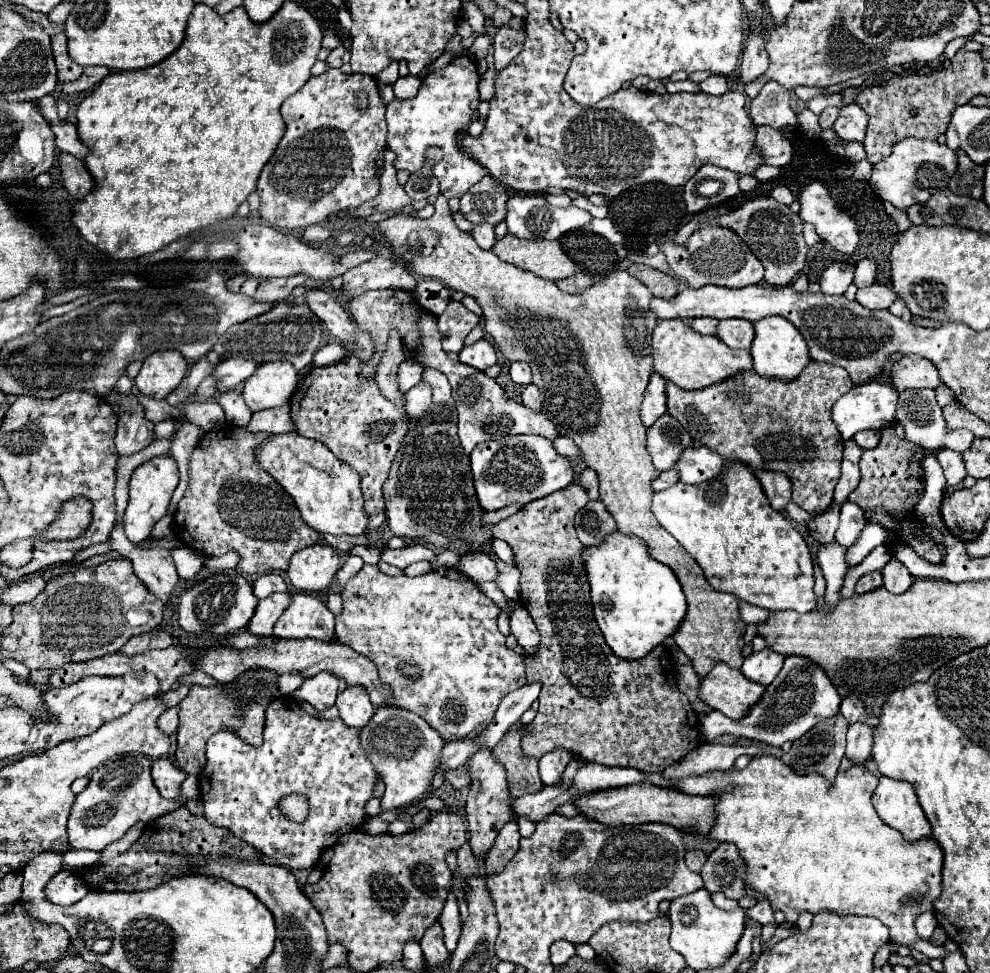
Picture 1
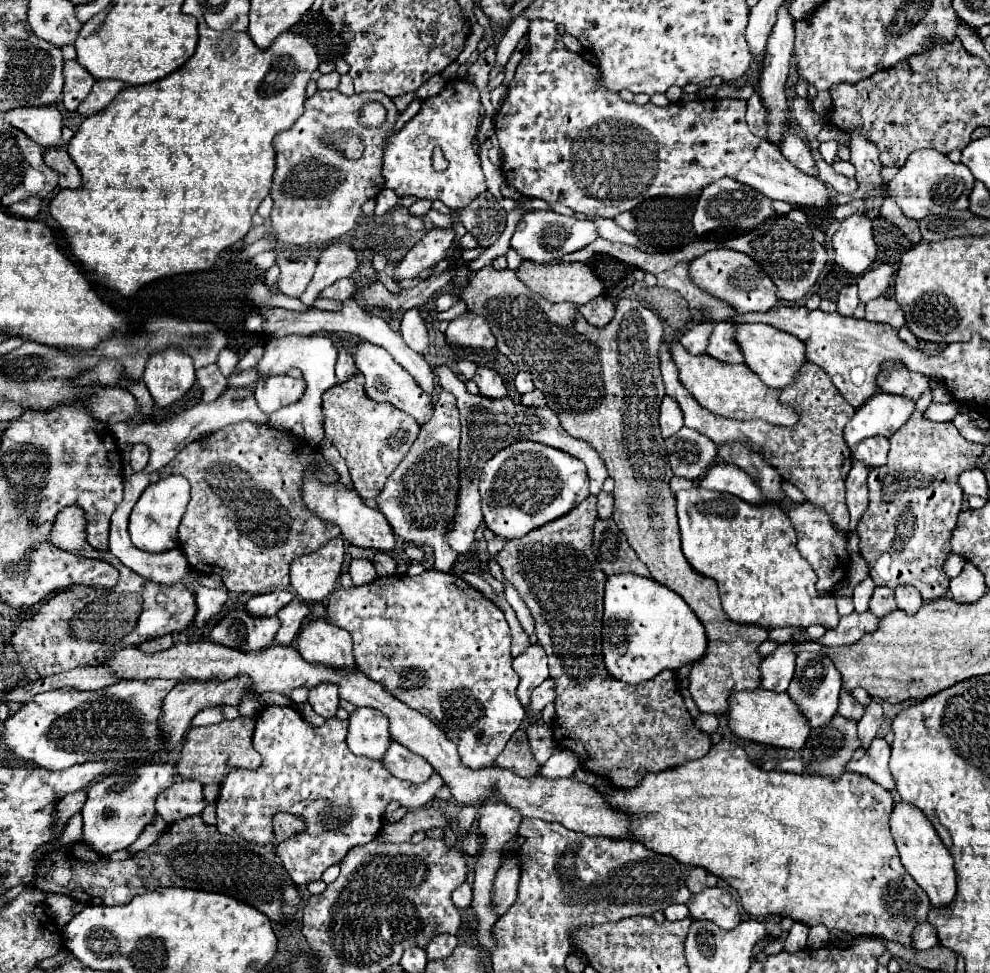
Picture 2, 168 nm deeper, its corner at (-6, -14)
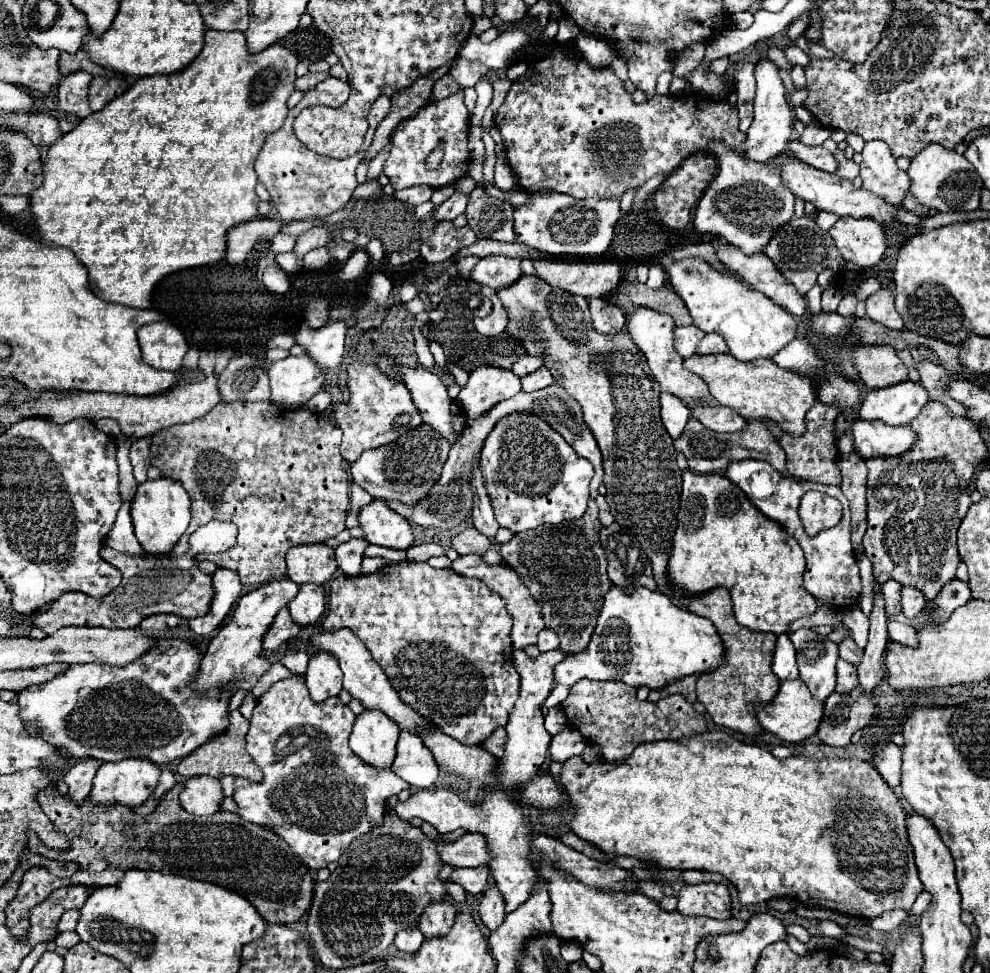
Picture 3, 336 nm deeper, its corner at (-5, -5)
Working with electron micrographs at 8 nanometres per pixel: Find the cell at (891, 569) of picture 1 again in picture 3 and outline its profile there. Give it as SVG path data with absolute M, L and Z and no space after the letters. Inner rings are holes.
M911 585L901 589L901 605L903 605L903 615L909 619L915 619L927 605L923 593L919 589L913 589Z

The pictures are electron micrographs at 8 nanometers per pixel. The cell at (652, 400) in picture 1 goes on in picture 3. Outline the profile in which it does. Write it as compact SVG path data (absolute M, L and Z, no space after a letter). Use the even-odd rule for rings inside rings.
M661 393L661 421L669 435L675 439L681 435L687 419L689 419L689 407L679 399L669 393Z

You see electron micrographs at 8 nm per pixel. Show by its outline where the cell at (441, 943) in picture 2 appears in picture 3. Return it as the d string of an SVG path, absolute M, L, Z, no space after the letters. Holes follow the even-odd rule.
M441 901L441 903L429 905L419 917L417 925L419 925L419 931L425 935L425 939L433 939L449 933L449 929L453 927L453 921L455 921L455 907L447 901Z

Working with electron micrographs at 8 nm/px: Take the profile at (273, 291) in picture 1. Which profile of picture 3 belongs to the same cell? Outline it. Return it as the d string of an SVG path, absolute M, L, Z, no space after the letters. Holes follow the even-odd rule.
M313 227L313 229L305 231L305 233L301 233L301 235L297 237L295 247L293 247L295 257L297 257L297 259L303 259L311 249L317 249L317 247L327 245L329 239L331 239L329 231L331 231L329 227Z

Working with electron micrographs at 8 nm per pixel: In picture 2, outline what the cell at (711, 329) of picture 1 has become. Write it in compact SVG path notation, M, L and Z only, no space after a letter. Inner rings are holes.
M710 322L694 324L690 330L686 330L686 332L680 336L678 342L680 342L690 354L704 354L706 346L708 346L710 330L712 330L712 324L710 324Z

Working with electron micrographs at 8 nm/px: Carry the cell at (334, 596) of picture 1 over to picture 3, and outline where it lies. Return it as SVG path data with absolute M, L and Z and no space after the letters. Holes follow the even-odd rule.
M351 539L335 549L335 559L345 575L357 576L361 574L361 562L367 545L369 543L365 539Z

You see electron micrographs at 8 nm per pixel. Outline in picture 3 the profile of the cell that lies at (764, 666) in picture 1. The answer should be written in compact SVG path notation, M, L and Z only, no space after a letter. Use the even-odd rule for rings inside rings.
M787 633L777 635L775 653L773 653L773 673L777 675L779 681L787 681L787 679L797 679L799 677L797 663L795 663L795 647L789 641Z

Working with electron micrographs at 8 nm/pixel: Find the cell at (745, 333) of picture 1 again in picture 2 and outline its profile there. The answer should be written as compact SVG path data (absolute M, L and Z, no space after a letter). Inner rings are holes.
M728 322L714 324L714 330L710 334L710 342L706 348L706 354L728 364L742 362L742 352L738 352L738 344L732 338L732 326Z

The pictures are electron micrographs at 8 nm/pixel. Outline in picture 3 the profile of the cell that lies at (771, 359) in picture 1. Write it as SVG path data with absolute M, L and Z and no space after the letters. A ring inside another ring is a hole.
M689 257L683 261L675 261L667 265L669 283L677 291L677 295L685 301L693 323L705 333L719 333L733 357L739 361L755 361L755 359L771 359L773 353L779 353L789 341L795 339L797 323L791 313L775 305L763 293L745 287L731 275L721 275L713 267L709 267L699 257Z

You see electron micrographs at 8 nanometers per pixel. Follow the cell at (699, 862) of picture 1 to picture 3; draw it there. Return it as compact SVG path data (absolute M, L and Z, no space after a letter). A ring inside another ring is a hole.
M683 871L681 873L685 883L707 883L707 881L715 881L719 883L723 877L719 873L709 873L709 871Z

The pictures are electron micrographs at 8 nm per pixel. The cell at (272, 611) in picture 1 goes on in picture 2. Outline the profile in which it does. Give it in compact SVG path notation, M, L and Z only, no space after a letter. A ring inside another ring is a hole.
M294 598L288 606L284 606L278 612L278 618L280 618L282 626L280 626L278 634L276 634L276 642L278 644L290 644L296 638L296 634L300 632L300 628L304 626L308 614L310 614L308 604L302 602L300 598Z

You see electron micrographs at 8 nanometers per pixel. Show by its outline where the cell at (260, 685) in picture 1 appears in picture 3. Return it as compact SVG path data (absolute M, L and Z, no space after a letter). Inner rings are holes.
M231 711L229 713L229 731L213 737L211 741L201 745L201 749L195 749L193 753L189 753L189 757L183 757L181 763L177 765L177 771L183 777L195 777L195 775L209 775L209 777L233 775L235 777L235 775L239 775L239 777L247 777L251 781L261 781L261 769L257 769L257 763L253 761L253 757L249 757L249 753L245 749L247 729L249 729L249 721L239 711Z

